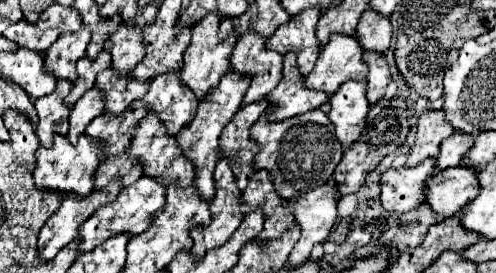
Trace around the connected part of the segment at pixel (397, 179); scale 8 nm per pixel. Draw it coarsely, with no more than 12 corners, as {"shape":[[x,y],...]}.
{"shape":[[433,158],[381,174],[381,204],[405,214],[423,198]]}

